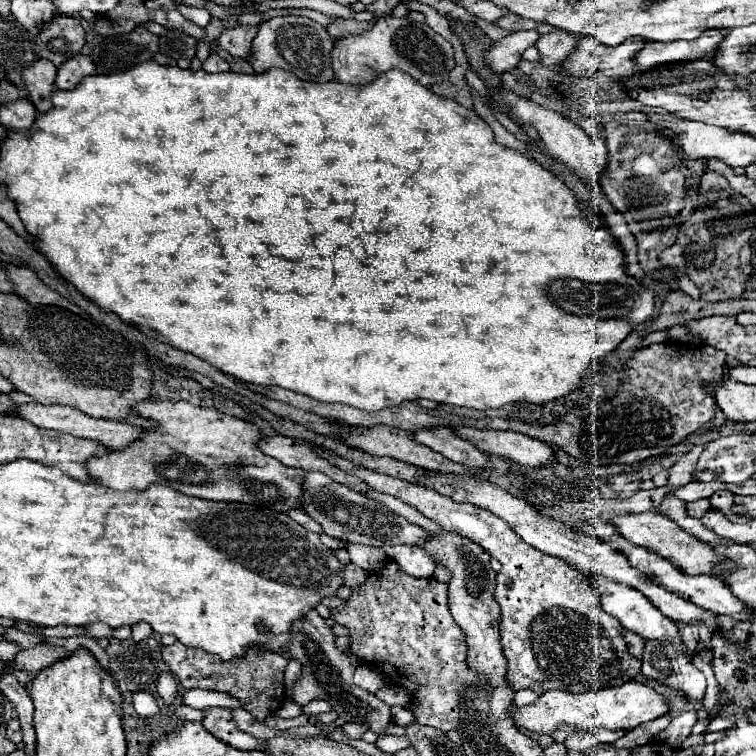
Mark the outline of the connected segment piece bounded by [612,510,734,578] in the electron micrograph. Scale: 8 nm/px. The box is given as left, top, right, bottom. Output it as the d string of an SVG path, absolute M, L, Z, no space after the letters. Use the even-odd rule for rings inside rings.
M642 512L642 514L626 514L626 516L618 516L612 522L616 526L616 530L620 532L620 536L624 536L626 540L630 540L636 546L642 546L654 554L658 554L660 558L672 562L678 570L690 574L690 576L698 576L698 574L710 574L710 576L724 576L728 572L734 570L734 564L724 558L722 554L714 552L714 548L710 544L700 542L694 534L682 530L674 520L666 518L660 512Z

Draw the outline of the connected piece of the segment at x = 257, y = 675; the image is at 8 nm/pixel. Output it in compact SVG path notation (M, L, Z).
M174 642L172 646L162 646L164 662L170 672L180 680L184 688L206 688L228 692L242 702L242 708L252 712L256 720L264 720L268 714L274 714L286 702L284 690L284 668L288 658L266 658L258 650L248 650L244 658L234 658L230 662L220 660L216 654L204 654L202 648L188 648L182 642Z

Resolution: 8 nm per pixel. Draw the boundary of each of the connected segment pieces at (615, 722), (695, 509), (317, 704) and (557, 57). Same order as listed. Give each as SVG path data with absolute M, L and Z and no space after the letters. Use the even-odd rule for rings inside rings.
M630 680L618 688L598 688L598 690L590 690L584 694L548 690L530 706L522 706L522 708L512 706L510 716L516 726L532 730L532 732L540 732L540 734L550 734L562 722L576 726L576 728L584 728L584 730L596 730L596 728L632 730L644 722L664 716L668 708L670 708L670 702L662 694L658 694L654 688L642 682Z
M708 498L686 504L686 512L688 512L688 516L692 516L692 518L702 518L702 516L704 516L706 512L710 512L710 510L712 510L712 504L710 504Z
M316 698L316 700L308 702L306 706L302 706L302 714L314 714L314 716L318 716L320 712L330 712L331 710L332 706L326 700L320 700L320 698Z
M562 30L542 34L536 42L536 48L540 52L540 62L544 66L560 64L570 54L570 50L574 46L576 46L576 38L570 36L568 32L562 32Z

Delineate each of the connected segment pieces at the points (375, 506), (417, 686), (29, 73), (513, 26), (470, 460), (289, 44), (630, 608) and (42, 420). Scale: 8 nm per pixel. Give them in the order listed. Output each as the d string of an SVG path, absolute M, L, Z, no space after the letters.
M320 472L306 474L304 494L302 494L302 510L306 514L310 514L324 528L324 532L328 536L334 536L338 540L346 540L350 544L380 548L382 544L420 546L430 540L430 534L426 530L422 530L420 526L394 514L390 508L382 506L380 502L376 502L360 492L354 492L344 484L330 480L328 476L324 476Z
M390 560L382 570L368 574L368 582L354 590L346 606L332 610L332 618L350 630L352 654L360 656L376 670L382 670L392 684L404 686L412 694L412 712L420 724L432 728L458 724L458 702L462 702L460 694L466 686L474 684L478 676L466 666L466 636L452 620L452 614L448 610L448 588L444 582L438 582L434 578L414 578Z
M44 58L34 60L22 70L22 80L30 90L30 100L38 112L48 112L52 108L50 96L54 92L54 78L56 66L52 62L46 62Z
M506 14L506 16L502 16L502 18L496 22L496 26L504 28L504 30L508 30L508 32L516 32L516 30L534 30L534 28L538 28L540 24L538 24L538 22L532 22L532 20L526 20L526 18L518 18L516 14Z
M442 428L442 430L418 430L414 432L416 442L422 442L424 446L432 448L434 452L444 454L448 460L464 464L468 468L484 468L490 462L490 456L478 450L472 442L462 440L456 436L452 428Z
M280 16L258 24L258 36L252 42L252 54L248 62L256 72L266 72L274 66L294 72L300 80L306 82L332 82L332 48L332 38L318 22L302 16Z
M600 574L588 576L588 582L590 582L590 586L594 588L596 596L602 600L604 610L606 610L608 614L612 614L614 618L618 618L622 626L626 626L628 630L634 630L634 632L640 634L644 640L662 640L662 638L666 638L666 640L672 640L674 646L686 650L686 646L684 646L682 640L680 640L680 632L678 632L676 624L674 624L670 618L666 618L642 592L638 592L638 590L626 586L626 584L610 582L608 578L602 578Z
M24 404L18 408L18 416L24 416L28 422L32 422L34 426L40 426L40 428L48 428L48 430L58 430L58 432L68 432L68 434L74 434L78 438L90 438L90 440L96 440L100 444L104 444L106 448L112 448L112 450L122 450L126 448L128 444L136 442L142 438L144 430L140 426L132 426L128 422L116 422L116 420L98 420L98 418L92 418L84 412L78 412L70 406L44 406L44 404Z

